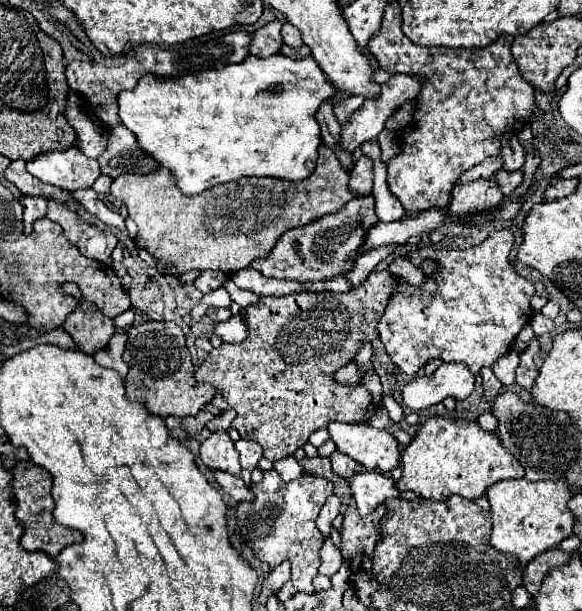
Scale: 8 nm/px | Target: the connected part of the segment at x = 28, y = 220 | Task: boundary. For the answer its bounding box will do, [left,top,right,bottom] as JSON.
[20,195,48,225]

